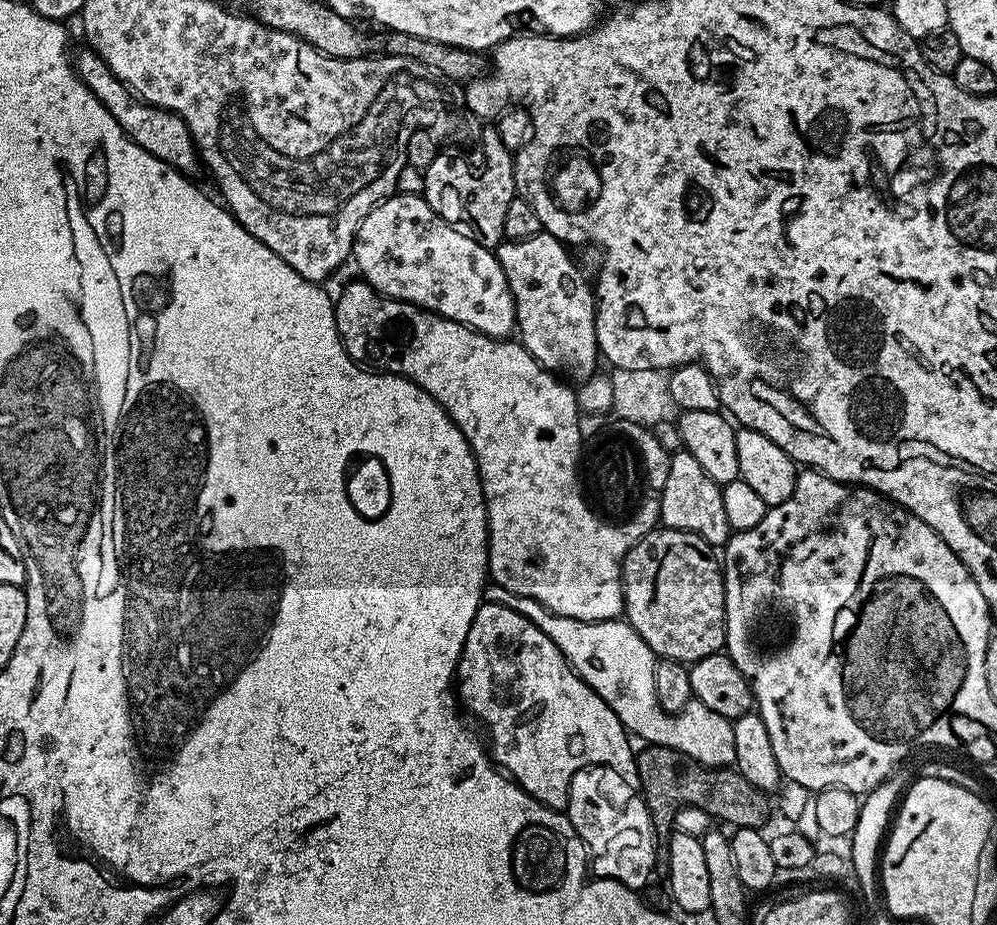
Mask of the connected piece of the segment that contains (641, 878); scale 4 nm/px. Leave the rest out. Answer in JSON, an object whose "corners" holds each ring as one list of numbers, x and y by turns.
{"corners":[[594,764,574,774,568,787,568,806,566,815,574,826,574,830,583,840,585,849,590,853,590,868,597,877,605,880,617,880,622,886,633,890,641,890,648,884,652,871,656,868,656,843,658,837,652,828,652,819,648,807,644,805,644,797,635,787,627,784,625,773,612,766]]}

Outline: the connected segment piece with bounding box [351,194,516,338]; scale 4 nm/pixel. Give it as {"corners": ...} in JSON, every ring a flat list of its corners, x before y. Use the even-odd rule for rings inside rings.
{"corners":[[393,194,378,206,374,206,374,210,370,210,370,214,366,214,366,218,362,218,362,226,358,226,356,241,352,243,351,259,353,261,356,260,356,268,360,271,357,273,359,273,363,280,376,292,381,292,383,296,389,296,395,300,404,300,408,304,416,304,419,308,426,308,430,312,437,312,439,316,445,316,454,322,465,324,467,328,473,328,475,332,481,332,487,336,508,338,513,335,516,326,516,307,514,306,514,298,510,294,510,286,506,282,506,274,498,262,495,251,490,248,482,247,478,242,474,242,474,238,466,238,466,234,458,234,458,230,454,230,454,226,450,226,446,223,444,219,424,201,423,195]]}

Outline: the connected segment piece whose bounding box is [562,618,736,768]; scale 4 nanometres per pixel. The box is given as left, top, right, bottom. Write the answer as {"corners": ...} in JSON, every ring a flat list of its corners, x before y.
{"corners":[[563,618,564,640,562,647,568,663,582,679,598,686,600,697,618,714,625,732,641,736,645,745,661,744,678,750,706,768,723,768,735,765,734,730,732,721,722,714,714,714,710,706,702,706,691,699,683,711,669,715,659,705,655,694,654,672,657,657,642,642,642,638,628,624,627,619,575,620]]}

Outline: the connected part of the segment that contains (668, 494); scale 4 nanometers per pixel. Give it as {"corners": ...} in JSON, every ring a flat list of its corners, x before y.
{"corners":[[686,451,671,453,670,475,666,477,666,486,659,489,659,523,666,528,677,528,683,532,693,532,713,546,727,544,732,535,732,527,726,522,726,509,722,507,722,488,715,484,698,466,698,461]]}

